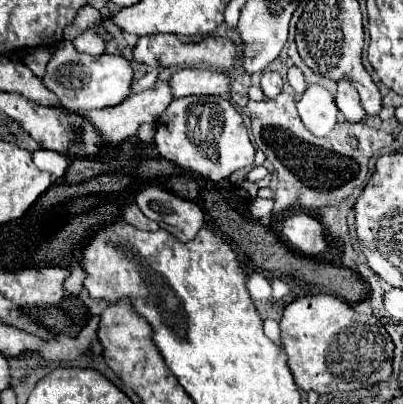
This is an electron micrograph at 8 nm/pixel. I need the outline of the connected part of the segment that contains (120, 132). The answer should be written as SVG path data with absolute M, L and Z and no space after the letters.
M163 80L163 82L155 84L155 88L151 88L147 92L139 92L139 94L129 96L129 100L121 102L117 108L107 108L107 110L103 108L103 110L93 110L93 112L79 112L79 114L95 124L97 132L103 136L105 142L117 144L117 142L123 142L125 138L133 136L137 132L139 124L155 122L165 112L165 108L171 104L171 100L173 100L173 94L171 94L169 80Z

